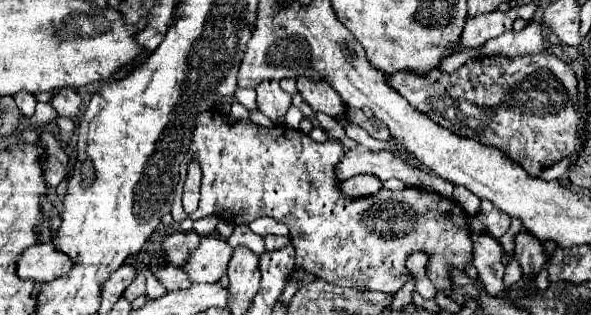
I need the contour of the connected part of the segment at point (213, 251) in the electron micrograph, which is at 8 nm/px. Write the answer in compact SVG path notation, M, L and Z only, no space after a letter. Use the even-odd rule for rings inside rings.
M204 236L200 246L192 252L184 270L192 282L218 282L226 274L232 248L220 236Z

